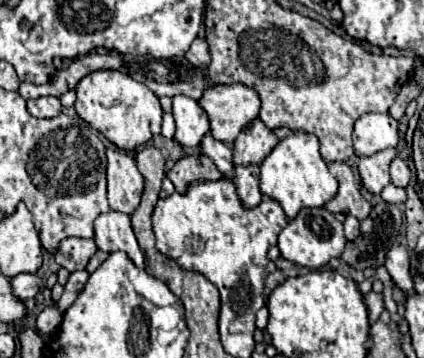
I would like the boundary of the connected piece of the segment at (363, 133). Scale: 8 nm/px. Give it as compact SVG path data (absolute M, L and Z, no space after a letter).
M364 114L354 126L356 156L372 156L398 144L398 122L390 114Z

